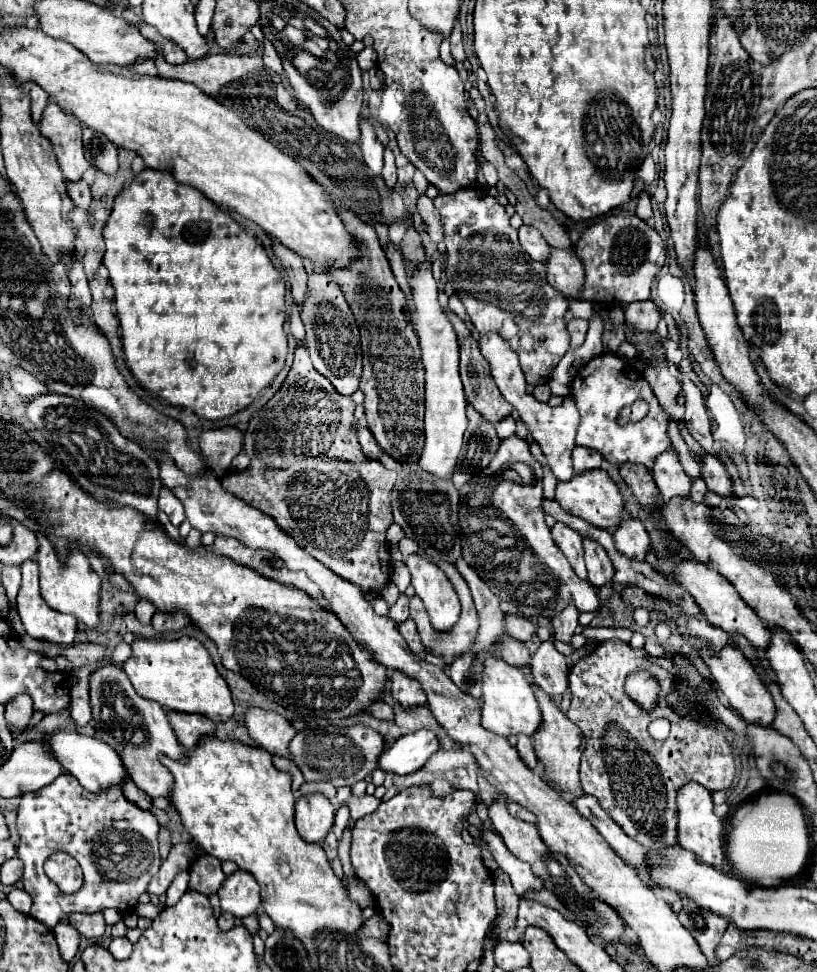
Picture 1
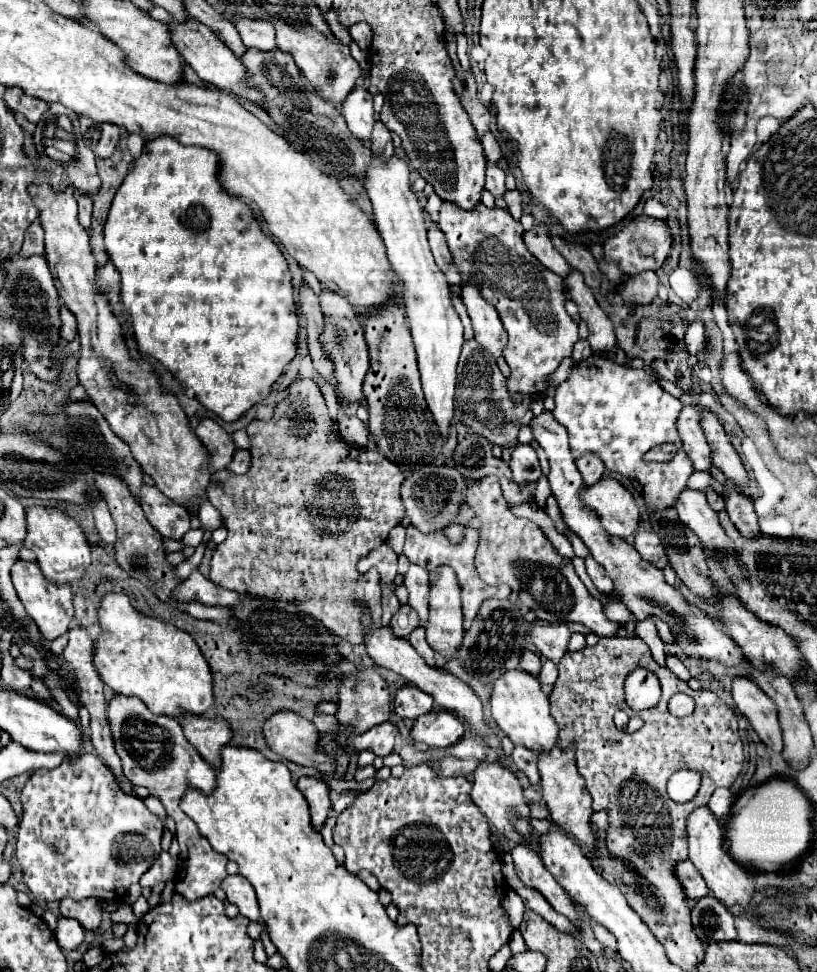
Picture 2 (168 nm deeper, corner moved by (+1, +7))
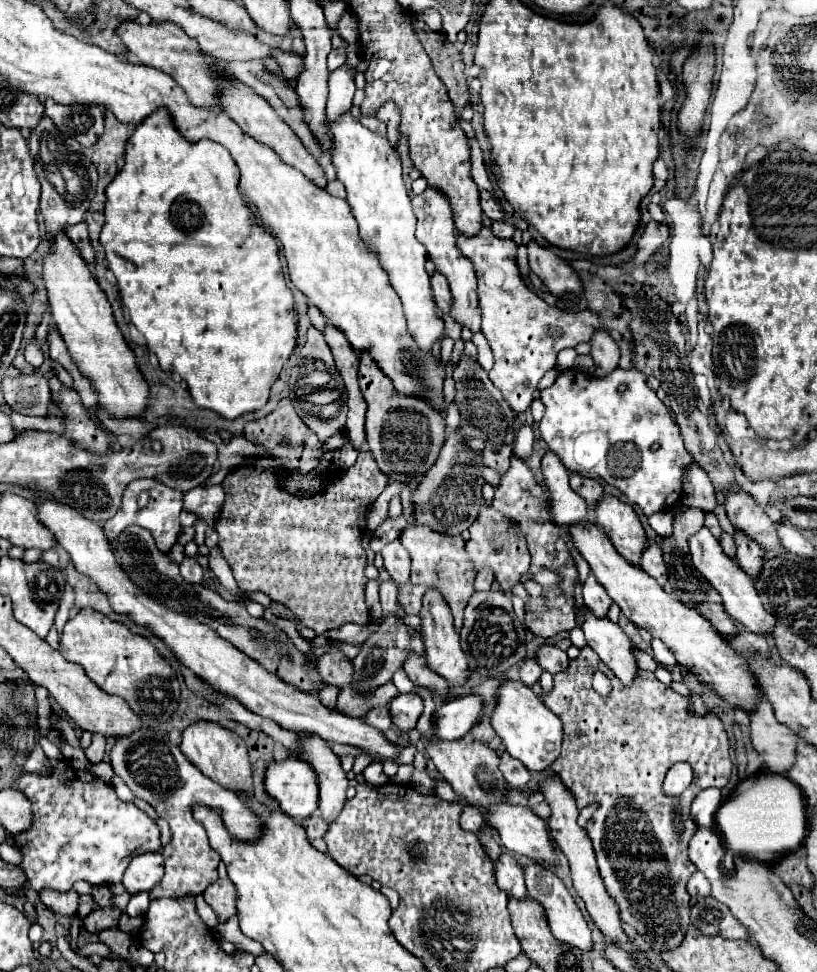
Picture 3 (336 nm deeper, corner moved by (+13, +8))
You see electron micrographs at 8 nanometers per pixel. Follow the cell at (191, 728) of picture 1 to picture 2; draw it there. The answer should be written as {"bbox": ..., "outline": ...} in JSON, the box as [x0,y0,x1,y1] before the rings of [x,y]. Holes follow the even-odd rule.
{"bbox":[184,715,232,769],"outline":[[[186,715],[184,735],[212,769],[220,769],[218,767],[222,763],[220,747],[232,741],[232,731],[228,721]]]}

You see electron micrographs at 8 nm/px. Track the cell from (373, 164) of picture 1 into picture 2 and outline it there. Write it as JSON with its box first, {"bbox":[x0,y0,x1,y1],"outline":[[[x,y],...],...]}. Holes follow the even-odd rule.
{"bbox":[342,85,374,139],"outline":[[[356,85],[348,97],[342,103],[342,117],[348,125],[348,129],[360,137],[360,139],[370,139],[372,135],[372,125],[374,125],[374,105],[372,105],[372,93]]]}

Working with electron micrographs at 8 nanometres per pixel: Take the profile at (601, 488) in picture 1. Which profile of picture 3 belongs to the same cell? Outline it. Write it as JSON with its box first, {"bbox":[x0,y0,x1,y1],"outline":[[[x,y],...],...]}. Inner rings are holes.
{"bbox":[594,494,646,564],"outline":[[[604,494],[594,506],[594,520],[630,564],[640,564],[640,554],[646,548],[646,534],[630,504]]]}

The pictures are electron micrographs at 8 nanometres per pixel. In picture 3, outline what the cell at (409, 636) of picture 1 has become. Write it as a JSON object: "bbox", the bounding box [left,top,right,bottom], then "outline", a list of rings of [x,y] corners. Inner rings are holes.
{"bbox":[404,652,448,696],"outline":[[[412,652],[412,654],[408,656],[406,664],[404,664],[404,670],[406,670],[406,674],[410,676],[410,680],[414,680],[416,684],[426,686],[426,688],[432,688],[432,690],[434,690],[434,696],[444,696],[444,692],[446,692],[446,688],[448,688],[448,682],[442,680],[442,676],[430,672],[430,670],[426,668],[424,656]]]}

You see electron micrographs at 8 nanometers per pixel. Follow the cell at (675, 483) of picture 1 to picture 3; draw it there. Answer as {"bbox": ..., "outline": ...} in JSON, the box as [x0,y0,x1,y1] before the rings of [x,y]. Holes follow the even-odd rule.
{"bbox":[688,526,774,634],"outline":[[[702,526],[702,530],[688,540],[690,544],[690,556],[692,556],[692,564],[696,566],[696,570],[714,586],[714,590],[722,596],[722,604],[724,604],[724,610],[738,622],[742,622],[748,630],[752,632],[758,632],[758,634],[770,634],[772,628],[774,628],[774,616],[762,606],[760,598],[758,598],[758,592],[754,590],[754,584],[752,584],[752,578],[746,576],[746,572],[742,572],[740,564],[726,556],[720,542],[712,536],[712,532]]]}

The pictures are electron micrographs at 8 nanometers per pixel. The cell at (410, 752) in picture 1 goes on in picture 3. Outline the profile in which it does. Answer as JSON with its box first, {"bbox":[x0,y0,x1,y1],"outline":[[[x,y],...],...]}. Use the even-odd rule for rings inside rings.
{"bbox":[436,694,482,740],"outline":[[[476,694],[464,698],[452,698],[442,702],[436,710],[436,738],[438,740],[460,740],[476,724],[482,714],[482,698]]]}

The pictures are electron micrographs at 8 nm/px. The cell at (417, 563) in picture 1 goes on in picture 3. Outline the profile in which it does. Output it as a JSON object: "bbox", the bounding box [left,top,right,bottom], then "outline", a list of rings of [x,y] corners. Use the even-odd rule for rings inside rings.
{"bbox":[420,588,468,686],"outline":[[[428,588],[422,600],[422,610],[420,610],[420,626],[422,626],[422,640],[424,640],[424,656],[428,666],[444,676],[450,684],[462,686],[466,682],[466,670],[468,670],[468,660],[466,654],[460,648],[460,638],[458,632],[452,626],[452,612],[450,606],[446,604],[446,598],[436,590]]]}

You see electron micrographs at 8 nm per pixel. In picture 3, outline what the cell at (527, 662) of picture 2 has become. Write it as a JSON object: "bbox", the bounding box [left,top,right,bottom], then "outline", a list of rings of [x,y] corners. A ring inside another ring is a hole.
{"bbox":[520,660,542,686],"outline":[[[534,660],[522,662],[522,666],[520,666],[520,680],[522,680],[526,686],[532,686],[534,682],[538,682],[540,674],[542,674],[542,668],[540,668]]]}

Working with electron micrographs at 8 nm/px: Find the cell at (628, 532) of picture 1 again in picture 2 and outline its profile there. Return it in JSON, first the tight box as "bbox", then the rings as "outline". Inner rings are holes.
{"bbox":[634,527,668,569],"outline":[[[640,527],[634,535],[634,547],[640,553],[640,557],[648,563],[652,563],[658,569],[664,569],[668,565],[668,555],[664,549],[664,543],[660,541],[660,537],[654,531],[648,531],[644,527]]]}

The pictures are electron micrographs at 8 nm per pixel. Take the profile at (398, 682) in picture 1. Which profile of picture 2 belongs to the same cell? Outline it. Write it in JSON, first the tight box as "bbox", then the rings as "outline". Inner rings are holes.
{"bbox":[394,685,434,721],"outline":[[[408,685],[408,687],[402,687],[396,697],[394,697],[394,711],[402,717],[402,719],[408,719],[408,721],[416,721],[420,715],[432,711],[434,707],[434,699],[432,695],[420,691],[418,687],[414,685]]]}

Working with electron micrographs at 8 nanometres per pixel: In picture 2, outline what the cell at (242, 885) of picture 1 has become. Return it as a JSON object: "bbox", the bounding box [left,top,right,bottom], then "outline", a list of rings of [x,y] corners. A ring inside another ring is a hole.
{"bbox":[222,875,260,921],"outline":[[[228,875],[222,881],[222,889],[226,893],[226,899],[238,907],[240,915],[250,919],[250,921],[258,921],[260,913],[258,913],[258,901],[254,897],[254,889],[252,885],[242,877],[242,875]]]}

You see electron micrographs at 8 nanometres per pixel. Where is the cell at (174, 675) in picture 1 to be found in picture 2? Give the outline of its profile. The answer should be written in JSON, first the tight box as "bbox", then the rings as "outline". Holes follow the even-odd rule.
{"bbox":[94,593,212,717],"outline":[[[106,593],[98,609],[100,635],[94,641],[94,667],[100,679],[114,691],[126,697],[138,697],[154,715],[180,717],[182,713],[202,715],[212,707],[212,673],[194,639],[170,623],[138,613],[124,593]]]}

